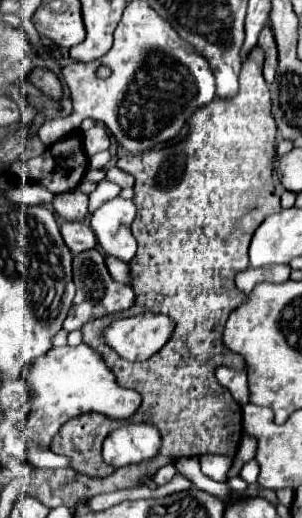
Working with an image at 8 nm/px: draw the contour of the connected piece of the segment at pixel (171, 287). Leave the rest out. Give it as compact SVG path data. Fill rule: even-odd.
M253 47L251 53L247 55L247 59L245 59L243 65L241 65L241 73L239 73L239 91L237 91L237 95L235 95L233 99L219 99L219 97L215 97L215 99L213 99L211 103L207 103L205 107L199 107L199 109L189 117L189 121L187 121L187 127L189 127L189 137L187 137L187 139L177 141L177 143L171 143L171 145L165 145L165 147L161 147L161 149L145 151L143 155L141 155L141 153L139 153L139 155L125 155L125 157L121 157L121 159L117 161L117 167L119 167L119 169L123 169L123 171L127 171L127 173L131 173L131 175L135 177L135 187L133 187L133 189L135 189L135 197L133 197L133 203L137 205L137 217L135 217L135 221L133 221L133 225L131 225L131 233L133 233L133 237L137 239L137 245L139 245L139 247L137 247L137 255L135 255L135 257L131 259L131 263L129 263L129 265L131 265L131 275L133 275L135 303L133 303L133 307L127 309L127 311L131 311L133 315L143 313L143 311L147 311L147 309L151 309L151 311L155 311L155 313L161 311L161 313L171 315L171 317L175 319L177 327L175 327L173 339L163 347L163 351L159 351L153 359L147 359L147 361L143 361L143 363L109 363L109 357L113 355L113 351L111 351L111 349L97 337L97 333L91 331L91 327L103 327L109 319L95 319L93 323L85 323L85 325L81 327L83 343L89 345L89 347L93 347L95 353L97 353L97 351L103 353L103 359L105 359L107 367L113 371L117 383L119 383L121 387L135 389L135 391L143 397L143 403L141 403L139 411L137 411L133 417L125 419L125 421L113 421L113 419L107 419L107 417L99 413L89 412L80 415L79 417L75 417L75 419L71 419L71 421L67 421L67 423L59 429L59 433L55 435L55 439L53 439L53 443L51 443L51 451L53 451L53 453L59 453L59 455L67 455L67 457L71 457L71 461L73 461L73 469L77 469L77 471L81 471L81 473L85 473L85 475L89 475L89 477L107 477L115 471L113 467L107 465L107 463L101 459L101 443L103 443L103 439L105 439L113 429L123 427L123 425L131 425L131 423L147 423L147 425L157 427L159 433L161 433L161 451L159 451L157 457L145 461L143 465L137 465L139 466L139 471L141 471L141 473L137 475L137 477L139 477L139 483L137 483L135 487L141 486L143 479L153 479L153 475L157 473L159 467L163 467L163 465L167 465L167 463L173 463L173 461L179 459L179 457L197 457L197 455L203 455L203 453L229 455L229 457L233 457L233 455L237 453L237 449L239 449L239 443L241 443L241 437L243 437L241 405L231 397L229 389L223 387L223 385L215 379L215 369L221 367L221 365L223 365L223 367L231 367L231 369L237 369L237 367L243 367L243 365L245 365L245 359L243 359L241 355L239 355L239 357L233 357L233 353L223 345L223 329L225 329L225 323L227 323L229 315L231 315L237 307L241 307L241 303L245 303L245 299L247 299L245 293L237 291L237 287L235 287L235 275L237 275L237 271L243 271L243 269L249 267L247 249L249 249L249 243L251 243L251 237L253 237L255 229L265 221L265 217L269 217L271 213L281 211L279 197L277 197L277 195L273 193L273 189L271 189L277 125L275 125L275 119L273 119L273 115L271 115L271 95L269 95L269 87L267 87L267 81L263 79L263 73L261 73L261 71L263 71L263 61L265 61L265 53L261 51L261 47ZM265 179L269 179L269 187L263 187L263 181L265 181Z

